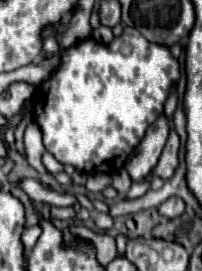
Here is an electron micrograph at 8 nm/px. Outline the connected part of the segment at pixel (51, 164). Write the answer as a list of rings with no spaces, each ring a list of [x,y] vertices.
[[[47,151],[44,152],[41,160],[47,171],[53,176],[64,170],[64,166]]]

